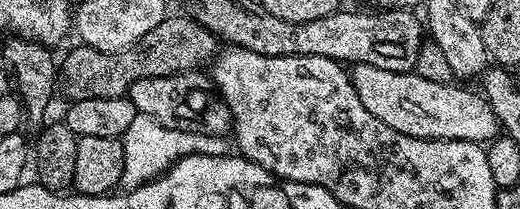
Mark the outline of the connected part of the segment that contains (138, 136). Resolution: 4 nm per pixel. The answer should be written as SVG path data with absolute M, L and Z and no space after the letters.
M137 113L134 123L130 123L130 127L126 127L122 140L124 142L124 166L119 188L124 191L136 189L147 181L156 180L175 161L180 161L184 157L195 153L223 157L229 152L227 140L224 137L211 137L194 131L174 131L170 127L162 127L162 123L154 123L154 119L150 119L150 115L141 113Z

